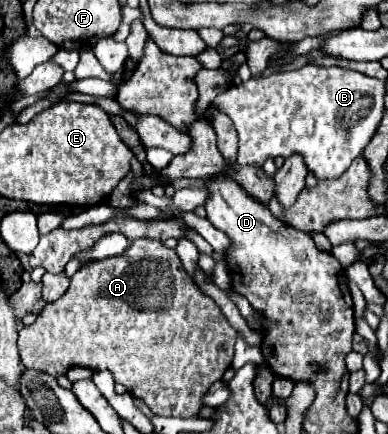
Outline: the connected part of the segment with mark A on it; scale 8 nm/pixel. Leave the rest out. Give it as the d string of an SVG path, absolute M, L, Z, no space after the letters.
M138 237L138 241L130 241L128 249L122 255L116 257L106 257L102 261L88 261L84 263L76 273L74 279L70 279L70 287L68 291L54 303L48 303L42 313L38 315L38 319L32 325L26 325L20 329L18 335L18 349L20 349L20 357L22 357L22 365L26 369L36 369L36 371L44 371L48 375L58 375L58 373L66 373L66 369L70 365L80 365L80 367L88 367L94 371L102 371L108 369L114 375L116 383L122 383L132 395L140 397L146 401L146 405L152 409L154 415L164 415L164 417L196 417L198 411L202 409L202 399L206 395L206 391L210 389L210 385L218 379L222 379L224 371L230 367L232 363L232 355L234 355L234 341L236 341L236 329L226 321L224 313L220 311L220 307L214 303L212 297L204 295L196 283L192 281L192 277L186 273L186 269L182 267L182 261L178 259L174 249L168 249L166 245L160 245L160 241L150 241L146 237Z

